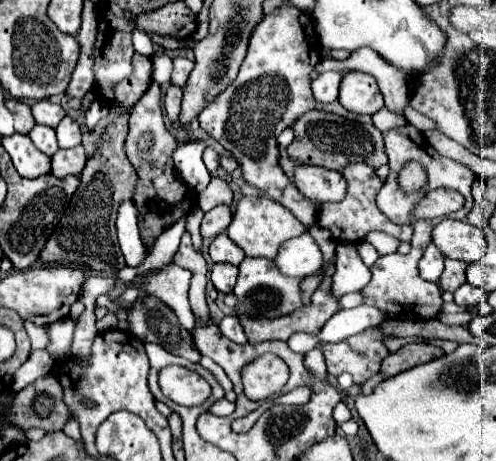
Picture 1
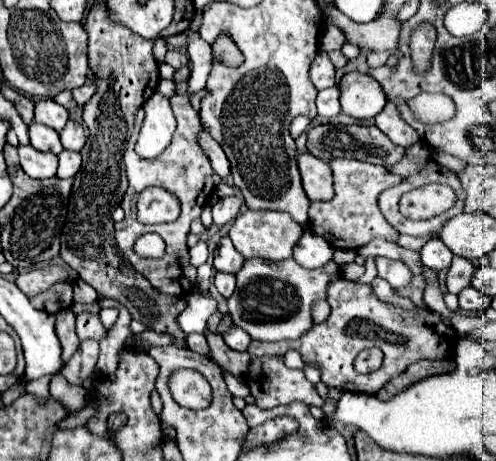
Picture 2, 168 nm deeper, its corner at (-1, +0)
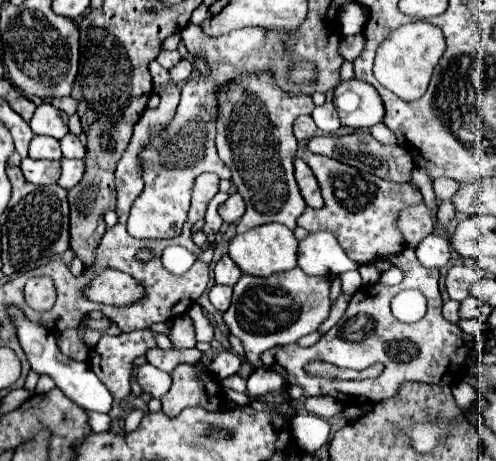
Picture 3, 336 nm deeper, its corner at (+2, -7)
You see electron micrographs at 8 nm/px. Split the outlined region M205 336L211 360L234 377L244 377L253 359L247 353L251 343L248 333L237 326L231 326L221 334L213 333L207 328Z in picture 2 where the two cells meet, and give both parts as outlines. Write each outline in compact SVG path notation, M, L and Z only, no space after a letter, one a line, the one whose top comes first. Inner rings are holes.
M231 326L225 333L221 333L221 335L225 341L225 345L229 349L233 349L233 352L247 351L249 343L251 343L248 333L245 333L243 329L237 328L237 326Z
M208 328L205 331L211 360L221 367L221 370L231 373L234 377L244 377L253 359L247 351L233 352L225 345L221 334L213 333Z

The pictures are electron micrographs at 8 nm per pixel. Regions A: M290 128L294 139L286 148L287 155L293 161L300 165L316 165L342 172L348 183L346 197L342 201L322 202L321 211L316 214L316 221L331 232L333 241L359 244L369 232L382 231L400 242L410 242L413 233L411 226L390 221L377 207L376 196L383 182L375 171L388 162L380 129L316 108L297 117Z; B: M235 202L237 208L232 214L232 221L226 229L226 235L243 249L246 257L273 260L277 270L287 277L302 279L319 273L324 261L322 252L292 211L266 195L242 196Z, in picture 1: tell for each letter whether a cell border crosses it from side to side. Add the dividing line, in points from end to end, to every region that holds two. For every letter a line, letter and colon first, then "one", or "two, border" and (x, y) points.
A: two, border (375, 170), (368, 164), (354, 162), (347, 164), (342, 171)
B: two, border (306, 231), (285, 240), (278, 247), (272, 259)

